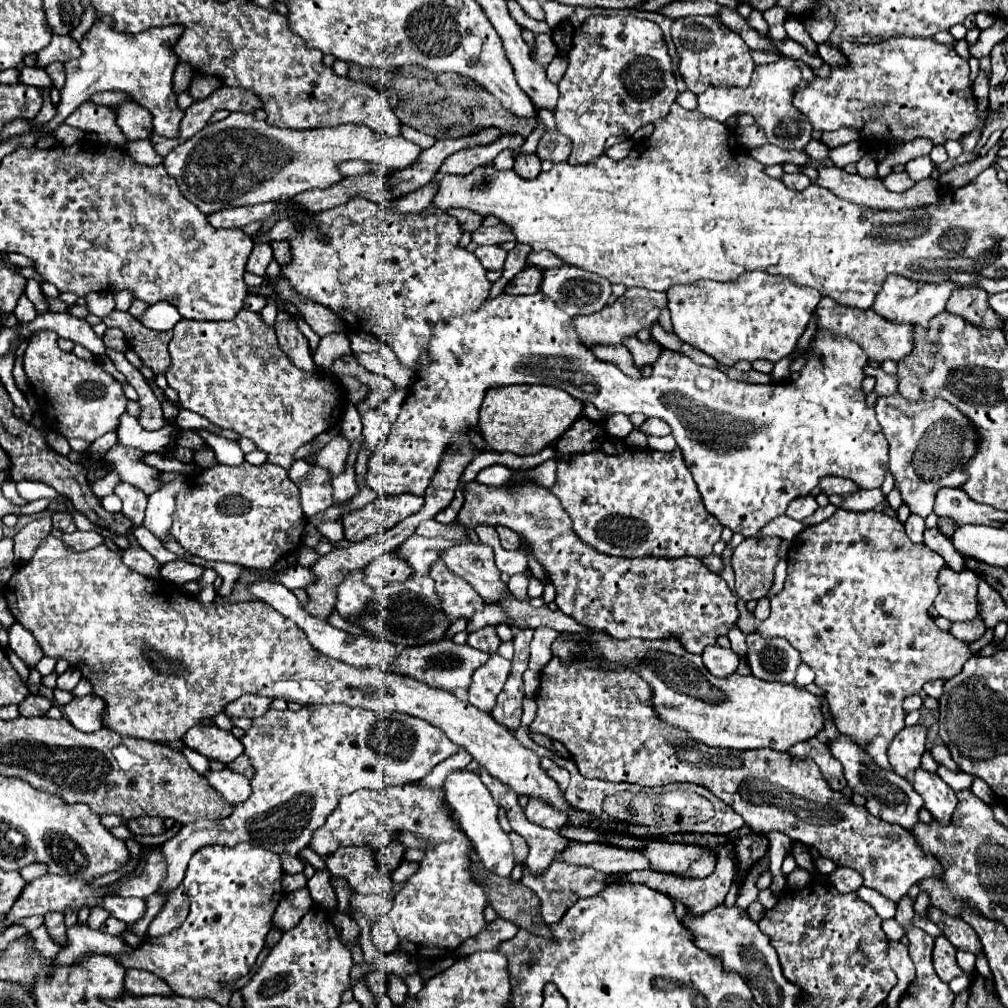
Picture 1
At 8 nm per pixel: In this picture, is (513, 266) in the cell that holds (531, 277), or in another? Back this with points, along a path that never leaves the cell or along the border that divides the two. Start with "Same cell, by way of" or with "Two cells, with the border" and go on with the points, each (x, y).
Two cells, with the border (503, 294), (509, 281), (519, 271), (525, 270), (526, 266)

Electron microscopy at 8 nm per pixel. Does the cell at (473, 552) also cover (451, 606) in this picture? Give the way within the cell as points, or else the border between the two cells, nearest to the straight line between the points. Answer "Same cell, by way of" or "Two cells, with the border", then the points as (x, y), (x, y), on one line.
Two cells, with the border (440, 558), (455, 575), (462, 577), (469, 585), (472, 585), (473, 589), (477, 591), (486, 604)

